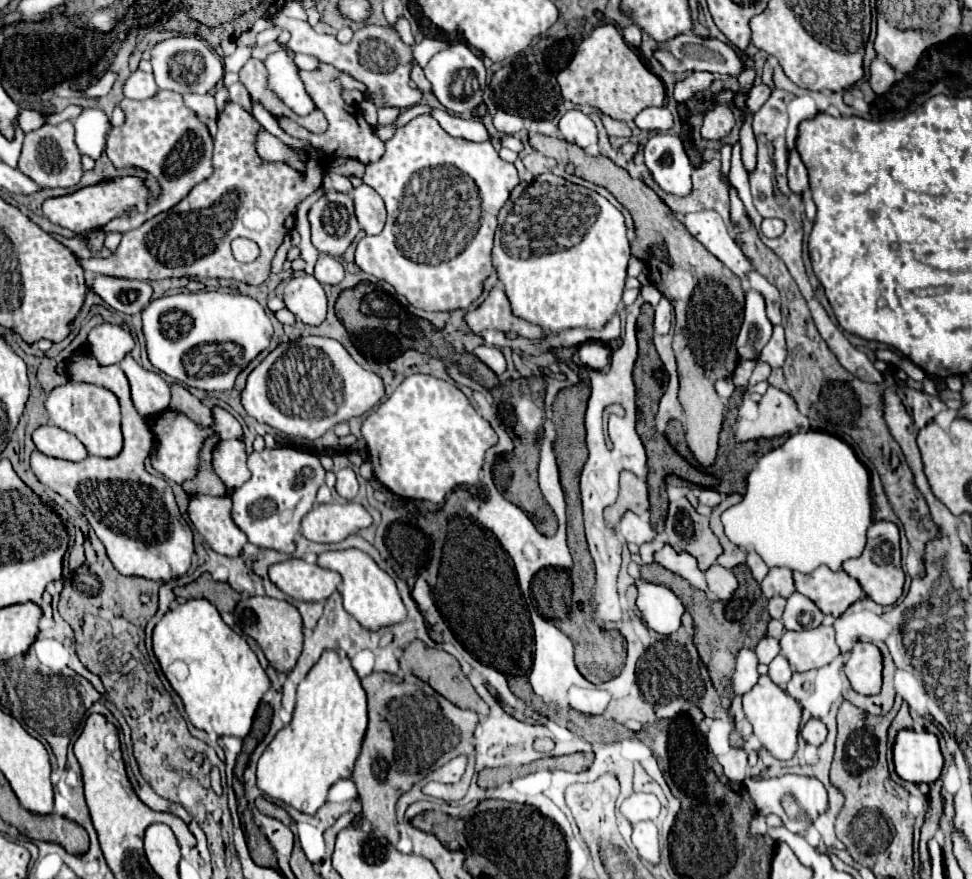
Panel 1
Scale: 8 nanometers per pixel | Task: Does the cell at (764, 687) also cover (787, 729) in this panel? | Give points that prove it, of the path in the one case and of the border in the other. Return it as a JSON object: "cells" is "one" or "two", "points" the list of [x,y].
{"cells":"one","points":[[773,709]]}

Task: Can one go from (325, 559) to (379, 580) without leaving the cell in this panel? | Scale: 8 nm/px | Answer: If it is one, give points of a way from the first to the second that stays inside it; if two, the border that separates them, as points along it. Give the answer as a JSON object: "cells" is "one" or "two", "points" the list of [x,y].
{"cells":"one","points":[[371,568]]}

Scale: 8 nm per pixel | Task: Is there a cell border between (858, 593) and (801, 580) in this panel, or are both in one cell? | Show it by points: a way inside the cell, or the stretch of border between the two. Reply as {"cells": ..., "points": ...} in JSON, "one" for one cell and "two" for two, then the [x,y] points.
{"cells":"one","points":[[830,595]]}

